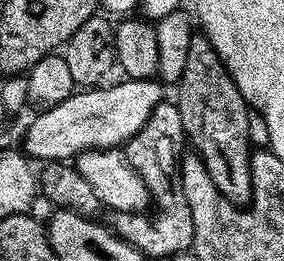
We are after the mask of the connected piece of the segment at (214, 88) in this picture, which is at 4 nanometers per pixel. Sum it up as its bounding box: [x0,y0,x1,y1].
[175,34,253,205]

